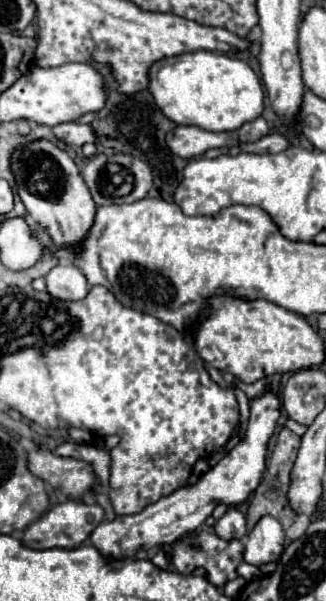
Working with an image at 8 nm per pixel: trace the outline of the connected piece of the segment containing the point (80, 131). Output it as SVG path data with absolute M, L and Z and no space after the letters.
M61 123L61 125L55 125L53 127L53 133L55 137L69 145L69 147L81 147L85 143L91 143L95 141L95 135L91 131L89 125L77 125L77 123Z

